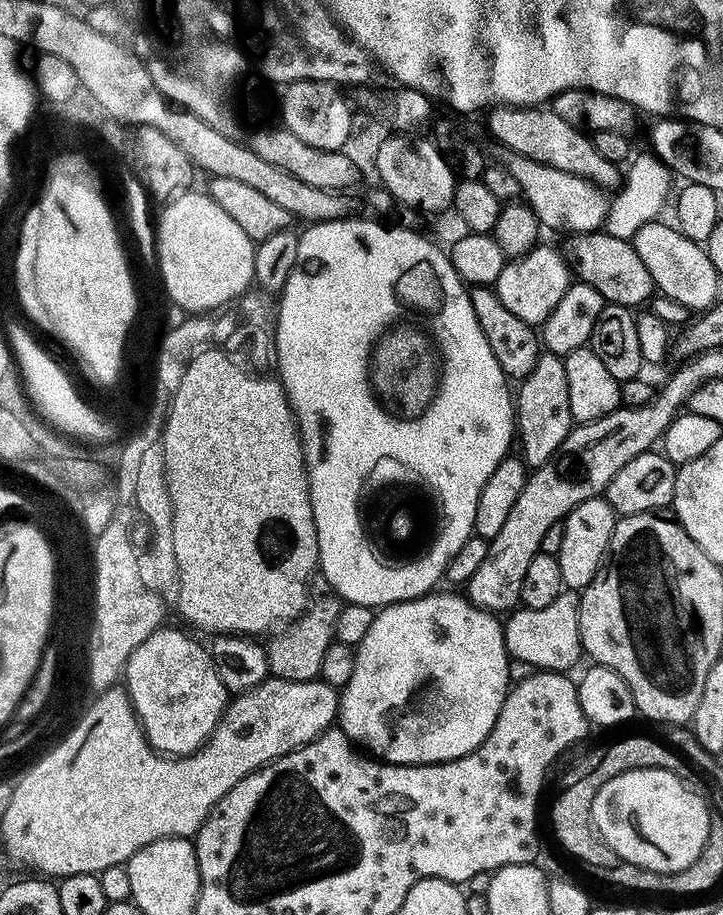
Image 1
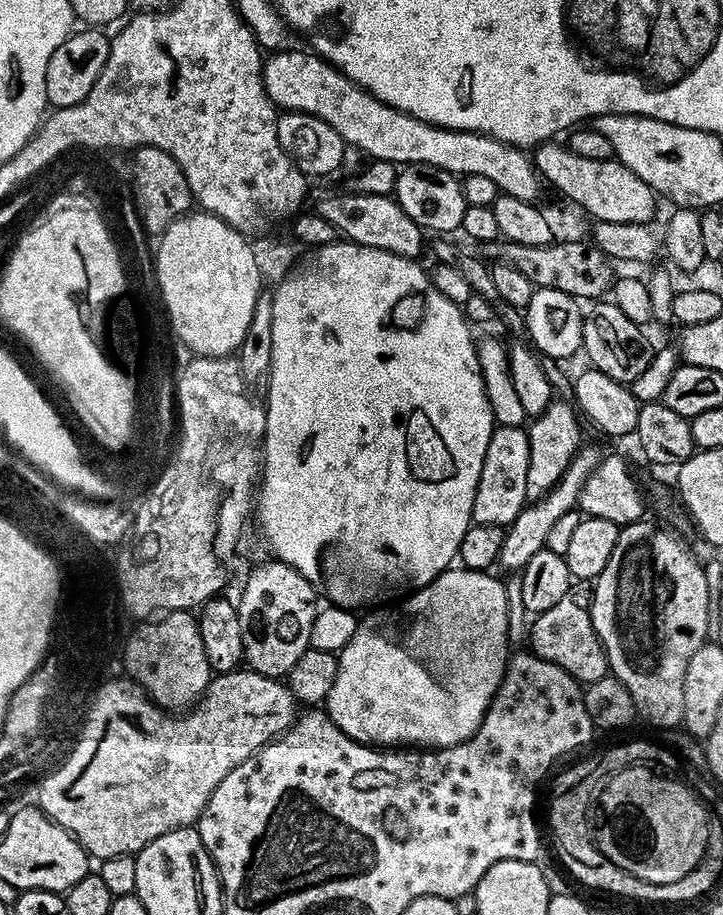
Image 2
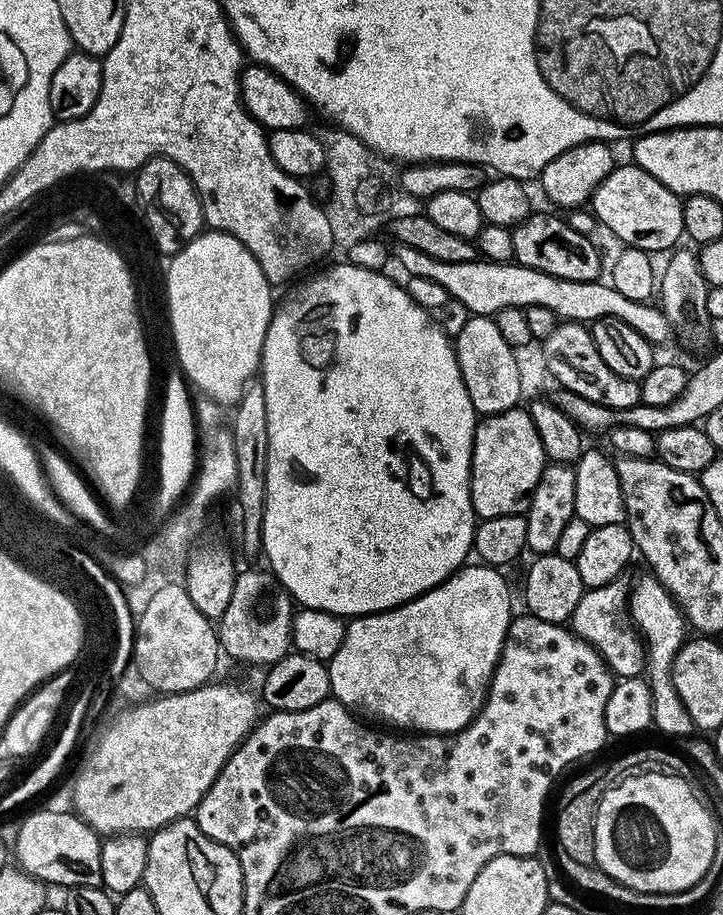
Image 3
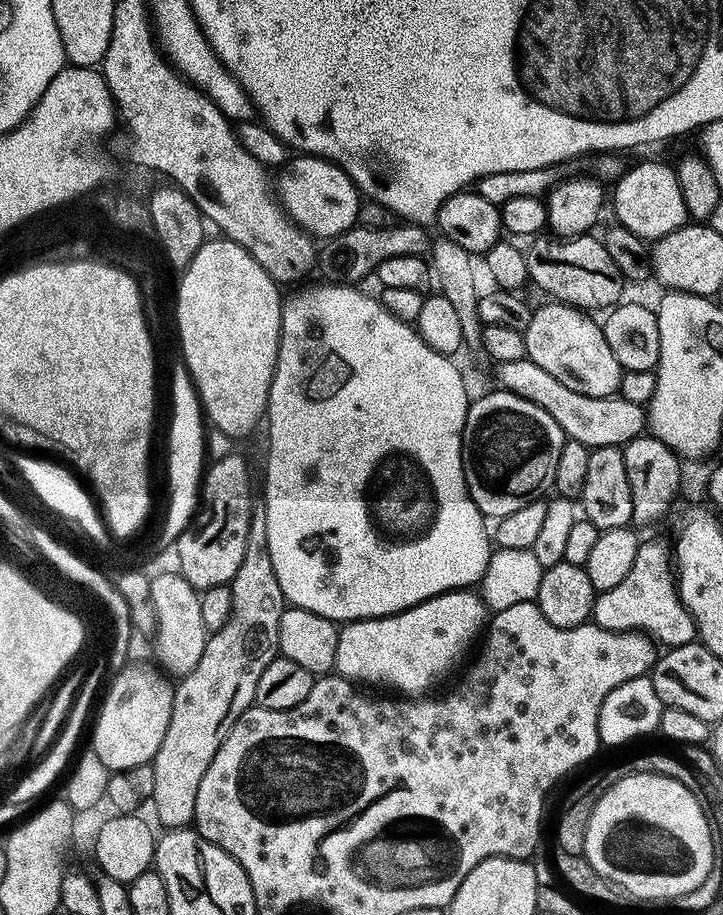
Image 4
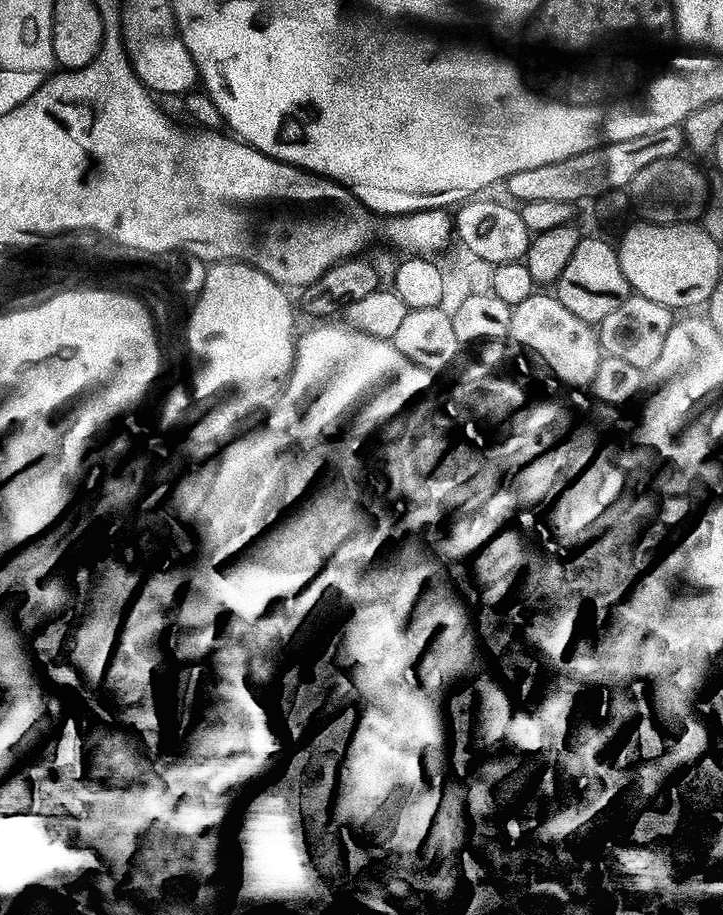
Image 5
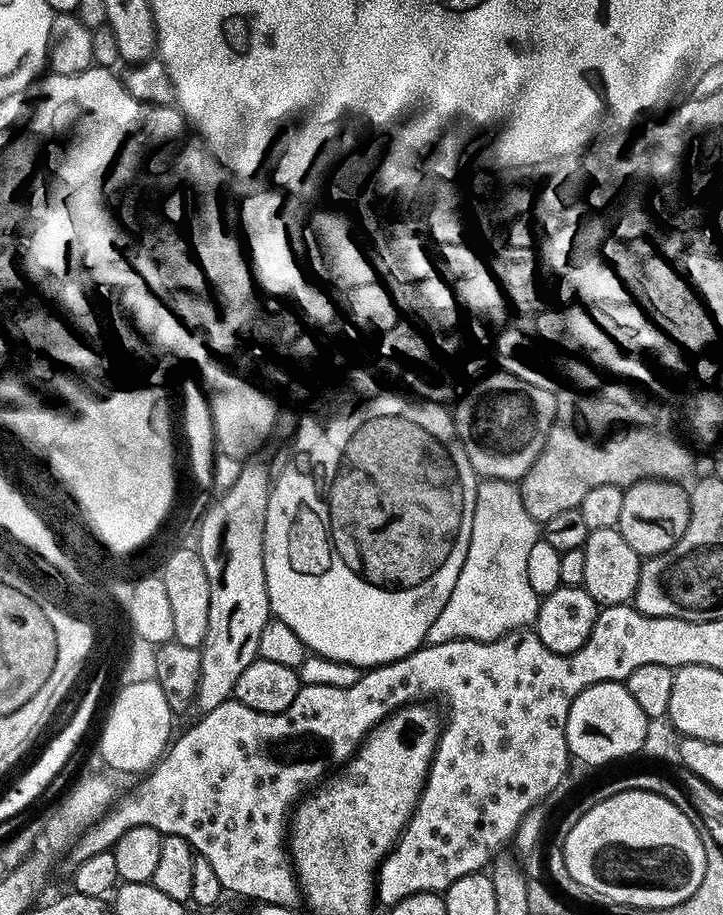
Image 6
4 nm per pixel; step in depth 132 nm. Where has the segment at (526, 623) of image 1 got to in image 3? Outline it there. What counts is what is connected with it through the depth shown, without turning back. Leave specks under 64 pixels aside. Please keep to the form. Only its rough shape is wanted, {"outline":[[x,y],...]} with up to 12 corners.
{"outline":[[629,581],[585,590],[572,631],[613,677],[646,668],[644,641],[626,623]]}

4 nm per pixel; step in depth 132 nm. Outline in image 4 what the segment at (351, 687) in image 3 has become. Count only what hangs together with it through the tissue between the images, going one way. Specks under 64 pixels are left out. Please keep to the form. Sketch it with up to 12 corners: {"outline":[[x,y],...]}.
{"outline":[[472,590],[345,623],[335,671],[428,694],[486,624]]}

